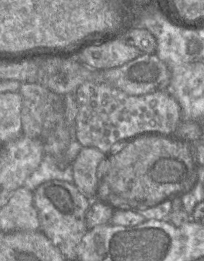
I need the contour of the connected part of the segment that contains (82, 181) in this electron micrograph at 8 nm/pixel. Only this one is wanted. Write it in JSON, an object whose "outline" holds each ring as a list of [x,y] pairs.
{"outline":[[[83,147],[72,162],[73,184],[88,198],[96,198],[97,168],[107,156],[94,147]]]}

